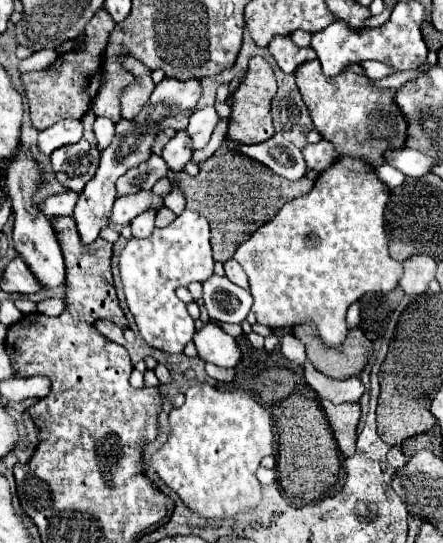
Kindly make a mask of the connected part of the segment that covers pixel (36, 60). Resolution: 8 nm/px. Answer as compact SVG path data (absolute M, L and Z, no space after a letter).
M44 49L44 51L36 51L32 57L22 59L18 69L20 73L32 73L32 71L42 71L46 67L50 67L54 61L58 59L58 53L54 49Z

